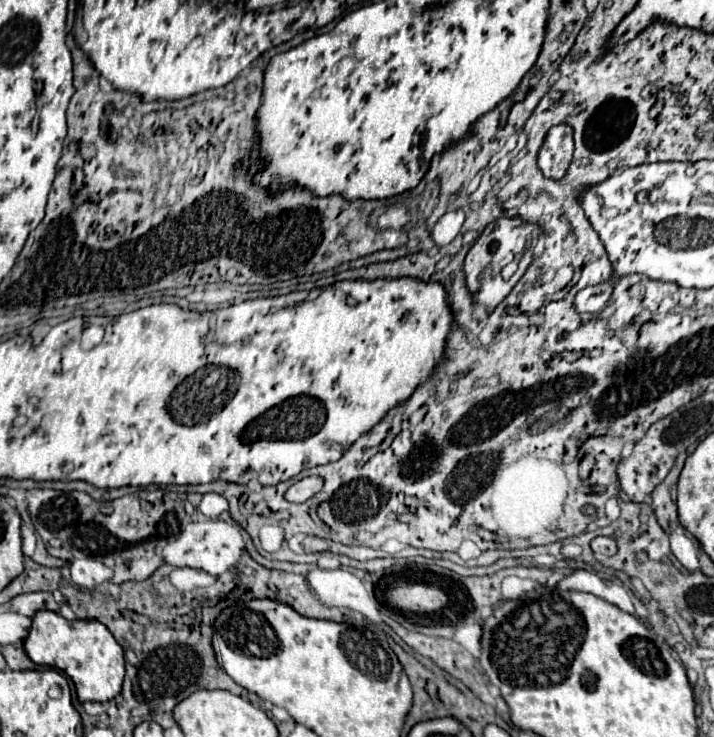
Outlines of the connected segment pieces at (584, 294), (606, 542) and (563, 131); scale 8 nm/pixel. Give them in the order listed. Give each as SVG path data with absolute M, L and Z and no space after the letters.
M588 287L588 289L584 289L584 291L580 291L580 293L576 295L574 305L576 305L576 309L578 309L580 313L590 315L590 313L600 311L600 309L606 305L606 301L600 301L600 297L592 297L592 287Z
M596 537L592 539L590 547L596 555L604 555L604 557L610 557L616 553L616 541L612 537Z
M556 125L548 131L538 153L538 167L546 178L562 179L573 157L574 141L568 125Z

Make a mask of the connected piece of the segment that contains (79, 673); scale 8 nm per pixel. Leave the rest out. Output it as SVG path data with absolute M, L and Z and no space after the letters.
M52 611L34 613L28 637L24 639L28 657L38 665L64 671L76 685L78 699L106 703L118 695L124 679L124 651L106 625L96 619L64 619Z

